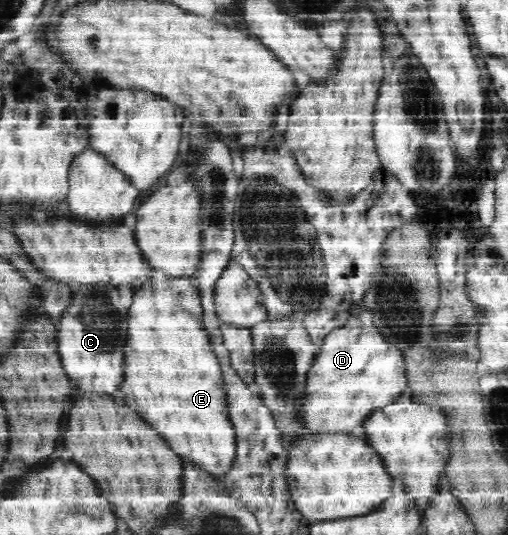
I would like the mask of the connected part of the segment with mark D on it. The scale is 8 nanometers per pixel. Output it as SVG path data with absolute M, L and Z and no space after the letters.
M368 315L351 316L348 322L334 329L326 338L317 359L309 372L310 396L305 396L305 420L308 434L342 433L362 425L374 411L392 404L409 392L408 368L405 356L392 341L387 342L378 331L377 325Z

